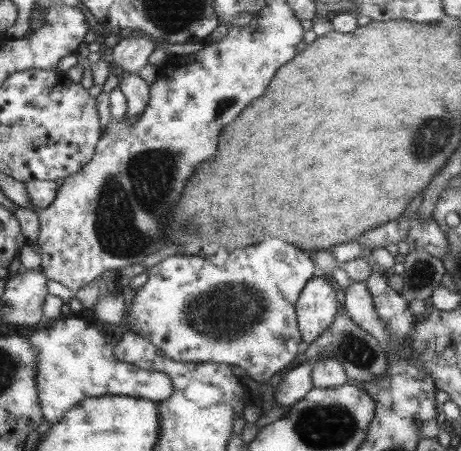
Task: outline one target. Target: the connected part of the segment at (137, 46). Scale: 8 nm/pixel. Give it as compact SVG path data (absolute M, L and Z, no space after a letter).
M147 38L121 39L113 47L111 66L119 73L124 71L137 74L147 64L147 57L154 49L153 43Z

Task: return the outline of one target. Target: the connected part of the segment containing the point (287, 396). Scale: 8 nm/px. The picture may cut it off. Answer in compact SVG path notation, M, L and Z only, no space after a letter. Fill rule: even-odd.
M304 362L283 375L273 393L274 406L288 407L301 400L313 387L311 374L312 366Z

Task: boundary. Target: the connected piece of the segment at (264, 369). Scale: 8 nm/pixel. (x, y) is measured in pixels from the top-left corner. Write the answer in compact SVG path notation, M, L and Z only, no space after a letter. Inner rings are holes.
M273 238L273 240L261 242L257 246L247 246L241 252L235 252L233 250L233 252L227 254L225 250L219 250L219 252L215 252L215 254L209 257L183 255L162 256L160 261L152 268L145 269L147 281L136 290L135 303L131 309L127 309L127 316L123 318L120 324L124 333L133 331L133 333L143 337L143 339L150 341L161 353L175 362L215 362L217 364L227 364L228 366L238 366L245 371L246 376L260 385L267 383L275 372L279 372L281 368L285 368L295 358L295 354L299 352L297 346L299 346L300 330L298 328L297 316L294 312L294 305L302 293L302 288L311 278L314 278L315 272L308 252L297 249L295 246L291 246L291 244L285 244L285 242L277 240L277 238Z

